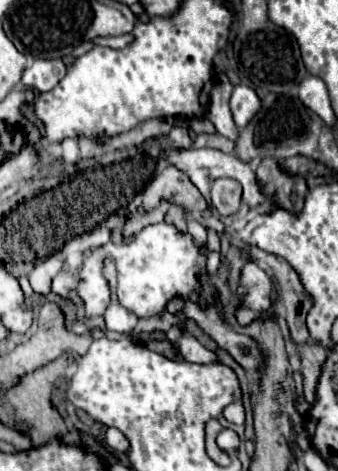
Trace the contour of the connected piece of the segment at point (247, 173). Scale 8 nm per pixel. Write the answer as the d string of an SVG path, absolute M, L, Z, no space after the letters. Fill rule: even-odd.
M162 148L162 154L168 156L168 162L176 168L180 168L182 172L186 172L190 176L190 180L200 188L200 192L204 194L204 198L210 202L210 193L212 188L212 182L216 178L234 178L238 180L242 186L244 186L244 204L248 208L256 208L264 202L268 202L268 196L260 190L260 182L256 178L256 172L252 170L250 164L242 162L240 158L236 158L236 154L224 154L220 150L210 150L210 148L200 148L200 150L170 150L170 148Z

